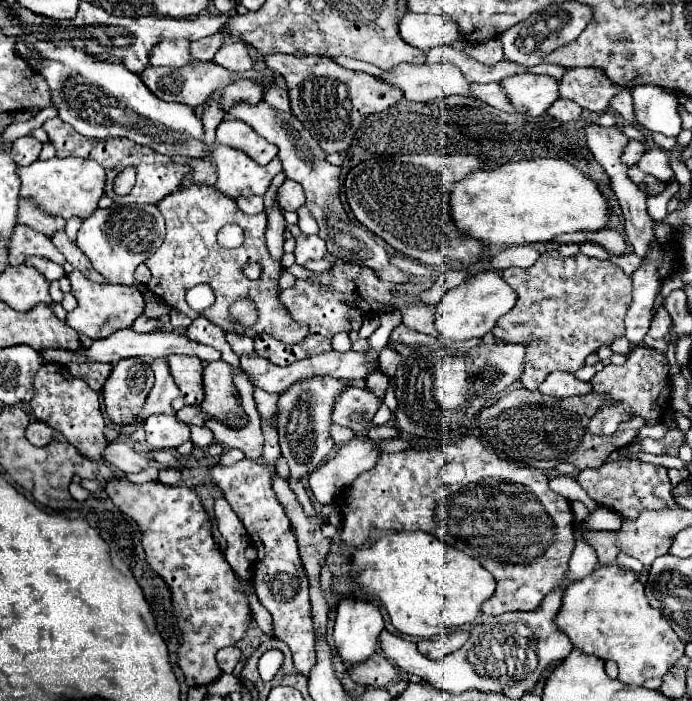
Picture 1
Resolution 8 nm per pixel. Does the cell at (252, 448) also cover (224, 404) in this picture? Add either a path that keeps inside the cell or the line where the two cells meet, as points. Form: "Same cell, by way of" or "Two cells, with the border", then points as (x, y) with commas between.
Two cells, with the border (208, 418), (216, 419), (231, 429), (242, 429), (248, 426), (249, 422), (249, 416), (246, 412)

